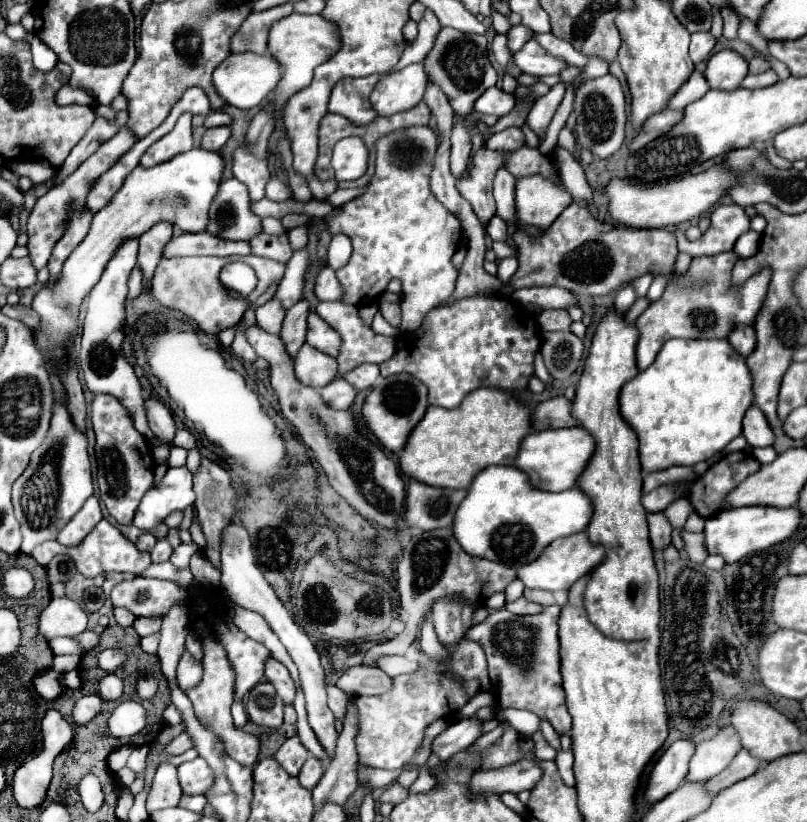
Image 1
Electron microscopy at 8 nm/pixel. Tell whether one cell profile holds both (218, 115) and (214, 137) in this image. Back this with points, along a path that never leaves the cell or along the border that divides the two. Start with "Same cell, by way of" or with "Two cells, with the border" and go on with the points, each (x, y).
Two cells, with the border (206, 128), (214, 128), (219, 126), (231, 127)

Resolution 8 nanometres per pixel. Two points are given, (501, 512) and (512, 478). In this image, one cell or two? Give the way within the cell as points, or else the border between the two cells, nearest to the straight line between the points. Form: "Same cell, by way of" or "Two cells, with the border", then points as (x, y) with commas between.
Same cell, by way of (508, 495)

